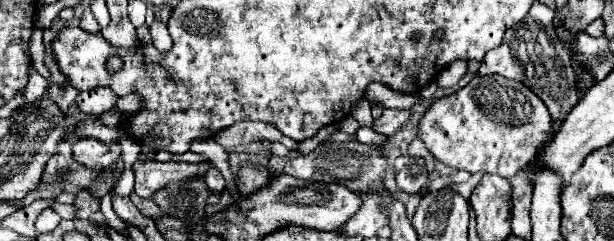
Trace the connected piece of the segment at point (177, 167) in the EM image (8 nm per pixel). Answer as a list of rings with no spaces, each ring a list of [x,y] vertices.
[[[137,160],[133,164],[135,174],[135,194],[141,198],[149,198],[155,190],[173,184],[185,182],[193,176],[203,176],[209,168],[209,162],[201,164],[185,164],[185,162],[157,162],[157,160]]]

